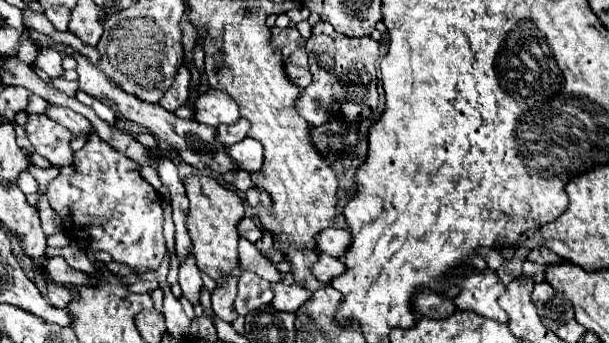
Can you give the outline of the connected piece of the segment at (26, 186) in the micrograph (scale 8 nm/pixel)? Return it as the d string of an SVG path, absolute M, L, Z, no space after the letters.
M28 170L23 171L20 174L18 186L26 196L38 191L37 181L32 177Z

